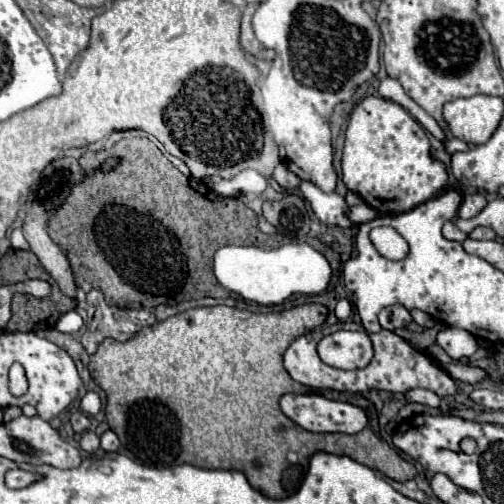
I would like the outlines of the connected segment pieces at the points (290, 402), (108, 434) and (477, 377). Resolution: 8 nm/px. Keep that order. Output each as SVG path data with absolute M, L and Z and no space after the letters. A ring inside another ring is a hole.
M287 393L279 399L279 403L281 403L281 411L291 421L295 421L297 425L301 425L307 431L315 431L315 433L359 433L367 425L367 415L363 409L359 409L357 405L351 405L351 403L325 399L323 395Z
M105 431L101 435L101 449L103 451L117 451L119 449L119 439L113 431Z
M453 363L453 365L445 365L445 371L457 379L457 381L463 381L463 383L479 383L487 377L487 373L481 369L481 367L475 367L475 365L461 365L461 363Z

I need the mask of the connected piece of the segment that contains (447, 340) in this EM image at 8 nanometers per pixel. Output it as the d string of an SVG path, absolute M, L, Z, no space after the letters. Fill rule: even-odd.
M447 327L439 333L436 343L439 343L449 357L453 359L461 359L461 357L471 357L479 345L477 345L477 339L467 333L465 329L457 329L457 327Z

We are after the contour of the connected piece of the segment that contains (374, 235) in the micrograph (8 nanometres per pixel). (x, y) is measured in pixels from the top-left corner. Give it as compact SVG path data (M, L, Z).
M375 227L371 233L369 233L369 239L373 243L373 247L385 257L385 259L391 259L391 261L401 261L407 257L409 253L409 245L407 241L391 227Z

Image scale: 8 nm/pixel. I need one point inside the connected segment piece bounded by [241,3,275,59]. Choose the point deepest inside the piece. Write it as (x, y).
(248, 40)

